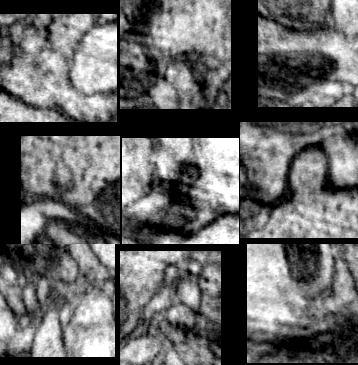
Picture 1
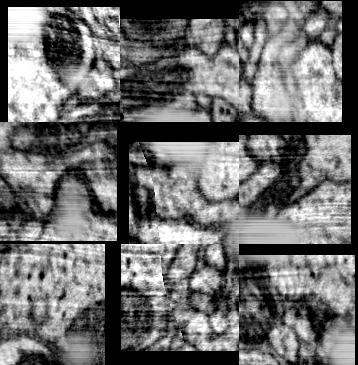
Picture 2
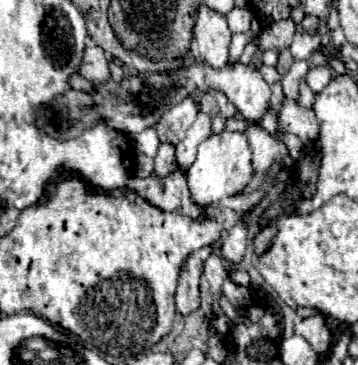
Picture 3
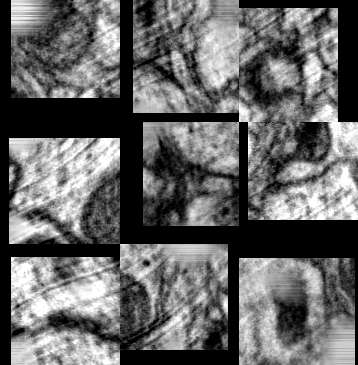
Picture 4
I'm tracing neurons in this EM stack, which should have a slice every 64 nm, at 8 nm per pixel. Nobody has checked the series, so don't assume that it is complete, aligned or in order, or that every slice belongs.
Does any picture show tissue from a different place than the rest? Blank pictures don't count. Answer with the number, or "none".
none

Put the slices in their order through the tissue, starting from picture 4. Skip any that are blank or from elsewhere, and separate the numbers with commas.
4, 3, 2, 1

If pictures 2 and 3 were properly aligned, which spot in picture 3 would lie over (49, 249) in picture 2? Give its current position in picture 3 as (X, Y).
(40, 235)

